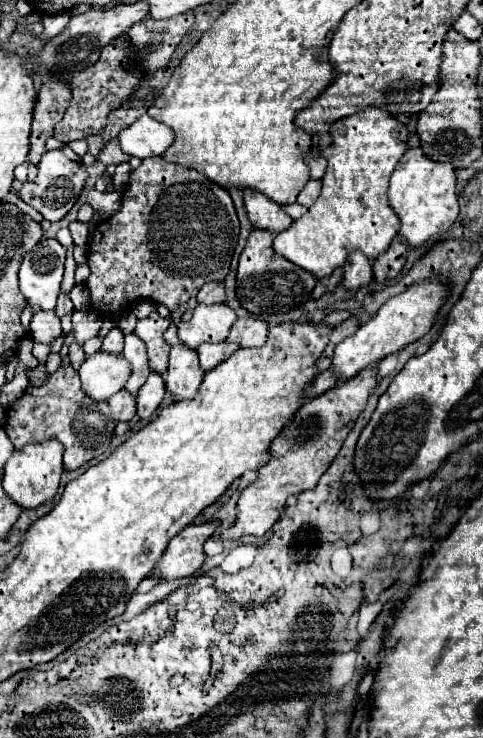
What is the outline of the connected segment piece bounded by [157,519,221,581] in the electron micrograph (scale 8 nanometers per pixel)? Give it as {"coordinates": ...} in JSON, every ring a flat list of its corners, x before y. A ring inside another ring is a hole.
{"coordinates":[[213,519,201,525,189,525,177,533,157,563,157,569,163,571,161,581,183,579,197,573,205,563,203,545,215,533,219,523,219,519]]}

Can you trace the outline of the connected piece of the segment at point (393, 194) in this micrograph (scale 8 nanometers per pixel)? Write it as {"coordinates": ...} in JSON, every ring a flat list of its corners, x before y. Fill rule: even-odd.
{"coordinates":[[419,147,409,149,391,175,389,201,401,219,401,235,407,239,407,243,411,247,423,245,429,237,447,231,459,215,453,165,429,159]]}

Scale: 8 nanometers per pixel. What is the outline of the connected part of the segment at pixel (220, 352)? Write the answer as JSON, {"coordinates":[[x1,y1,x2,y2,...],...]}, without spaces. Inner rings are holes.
{"coordinates":[[203,343,197,353,199,353,199,361,201,361,201,369,209,371,213,369,217,363,225,361,227,357,231,357,237,351,237,343]]}

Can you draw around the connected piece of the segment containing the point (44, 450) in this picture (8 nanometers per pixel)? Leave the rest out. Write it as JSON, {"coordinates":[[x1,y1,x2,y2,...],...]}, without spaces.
{"coordinates":[[49,439,45,443,33,443,23,449,15,449,5,463,3,489,5,493,23,509,33,509,53,499,59,489,59,479,63,473,63,447,61,443]]}

